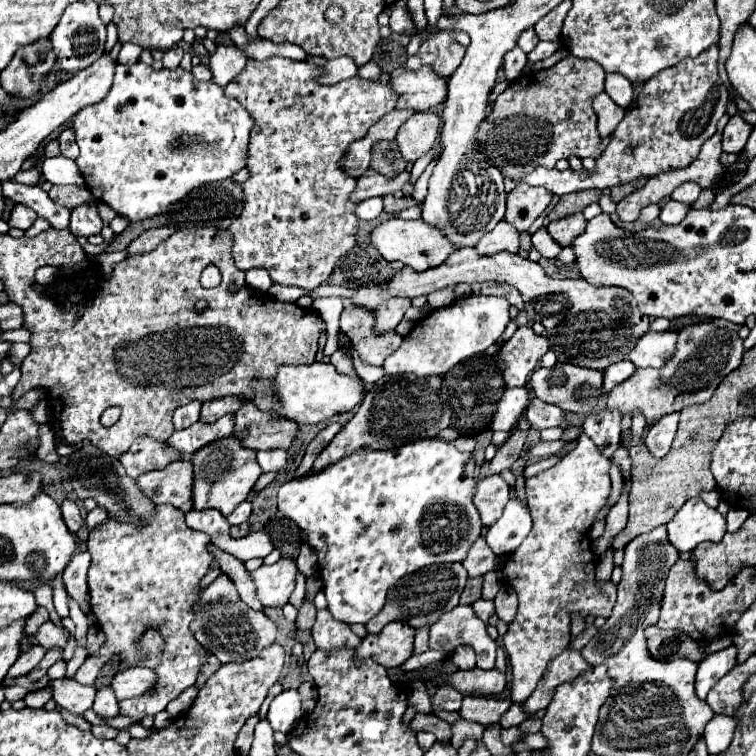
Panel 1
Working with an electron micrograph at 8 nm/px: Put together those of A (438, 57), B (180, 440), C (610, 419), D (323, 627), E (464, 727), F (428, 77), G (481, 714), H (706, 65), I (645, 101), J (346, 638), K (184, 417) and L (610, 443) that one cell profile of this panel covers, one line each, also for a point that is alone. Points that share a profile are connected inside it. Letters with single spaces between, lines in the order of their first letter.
A
B
C L
D J
E
F
G
H I
K

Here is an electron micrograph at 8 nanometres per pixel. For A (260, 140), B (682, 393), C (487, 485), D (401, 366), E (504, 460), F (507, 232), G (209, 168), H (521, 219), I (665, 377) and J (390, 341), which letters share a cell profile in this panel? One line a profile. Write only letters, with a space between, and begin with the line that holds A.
A
B I
C
D
E
F
G
H
J

